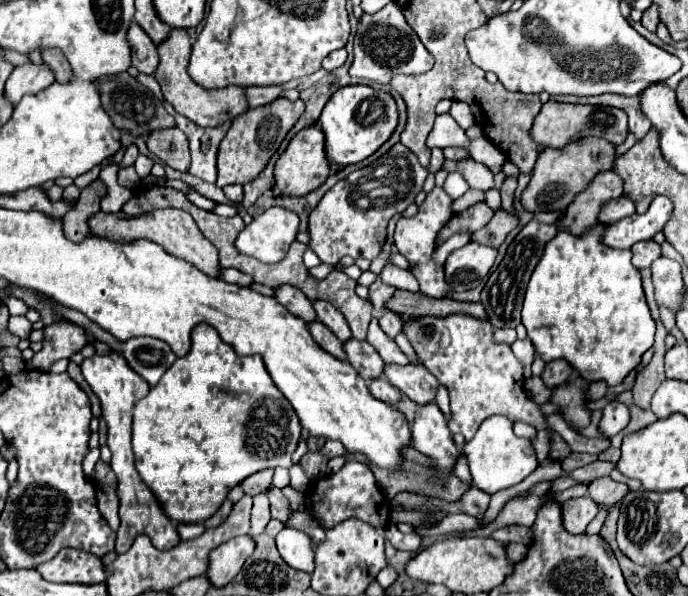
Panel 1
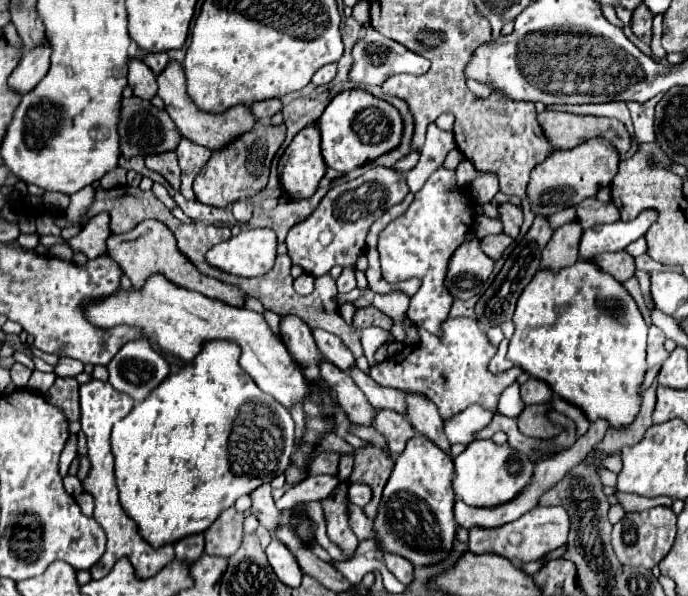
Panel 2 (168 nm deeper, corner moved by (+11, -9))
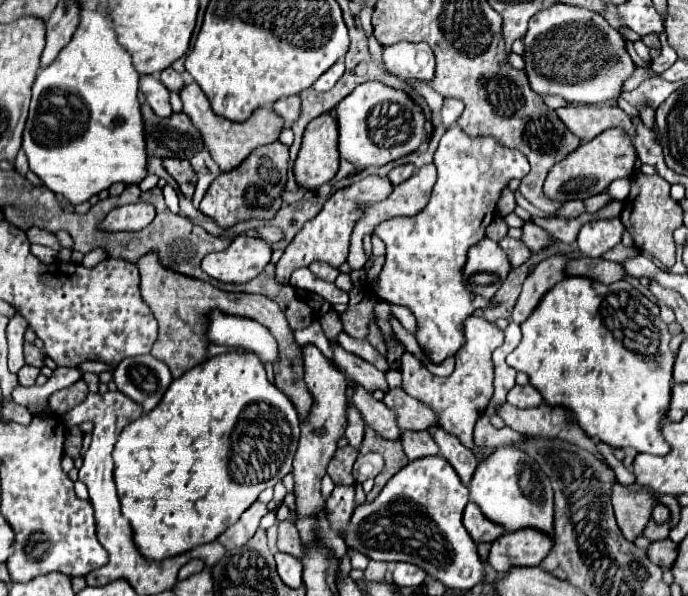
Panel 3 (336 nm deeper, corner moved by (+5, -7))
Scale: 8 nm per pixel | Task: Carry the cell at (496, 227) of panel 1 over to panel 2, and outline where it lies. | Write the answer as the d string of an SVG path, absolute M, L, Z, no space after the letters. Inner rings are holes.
M499 234L499 236L485 236L485 238L481 240L481 250L483 250L485 254L489 254L489 258L499 260L511 242L513 242L513 238L511 238L511 236L507 236L507 234Z

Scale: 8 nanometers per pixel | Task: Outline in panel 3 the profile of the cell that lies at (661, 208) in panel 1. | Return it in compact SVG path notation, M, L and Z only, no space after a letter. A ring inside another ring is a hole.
M607 218L607 220L595 220L581 228L577 244L583 256L597 258L609 252L613 246L621 244L621 236L625 232L625 226L619 218Z

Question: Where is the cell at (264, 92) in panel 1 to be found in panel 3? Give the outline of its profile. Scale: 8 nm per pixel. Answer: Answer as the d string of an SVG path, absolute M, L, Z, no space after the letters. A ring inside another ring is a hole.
M287 96L277 100L273 104L273 110L287 122L287 126L291 126L299 116L299 96Z

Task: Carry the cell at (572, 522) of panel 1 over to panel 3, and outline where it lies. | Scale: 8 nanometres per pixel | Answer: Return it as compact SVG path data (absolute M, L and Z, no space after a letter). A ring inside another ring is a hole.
M513 530L499 536L489 550L489 564L495 568L497 574L506 574L511 566L539 566L543 558L551 552L551 546L555 546L555 538L551 534L543 534L541 530Z

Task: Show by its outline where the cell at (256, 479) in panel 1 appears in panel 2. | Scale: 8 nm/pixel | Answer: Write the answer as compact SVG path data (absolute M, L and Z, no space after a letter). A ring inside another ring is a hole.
M263 484L261 488L257 488L253 494L253 506L251 506L251 514L261 522L261 526L265 526L269 532L275 532L283 520L281 520L281 512L275 508L275 502L271 498L271 486Z

